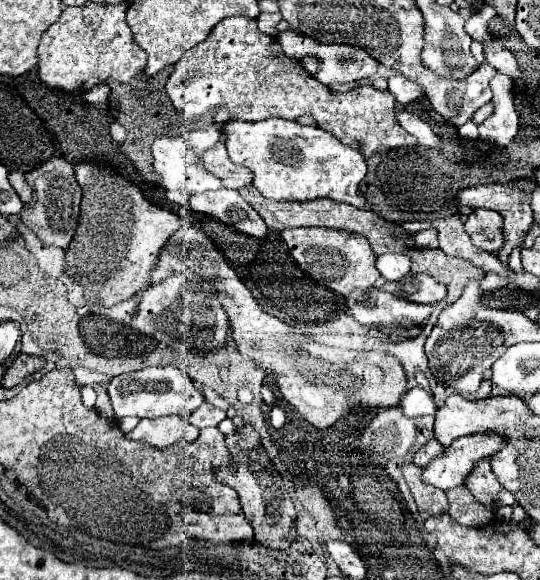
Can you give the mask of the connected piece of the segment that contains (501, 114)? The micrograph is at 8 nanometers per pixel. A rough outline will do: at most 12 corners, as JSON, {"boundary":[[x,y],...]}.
{"boundary":[[512,79],[490,81],[494,113],[480,139],[506,147],[518,133]]}

